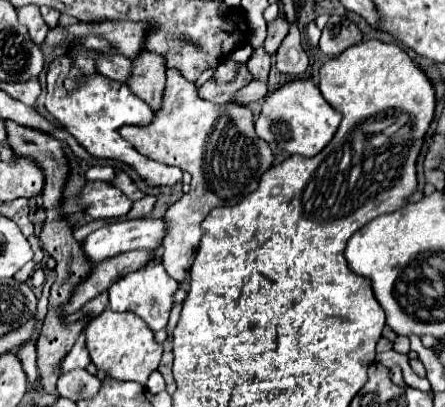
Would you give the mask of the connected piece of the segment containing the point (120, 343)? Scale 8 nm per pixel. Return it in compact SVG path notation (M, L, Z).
M105 309L99 317L85 325L85 333L91 361L97 365L97 369L103 369L113 379L135 381L145 387L149 375L159 367L163 345L155 341L155 333L137 315Z

